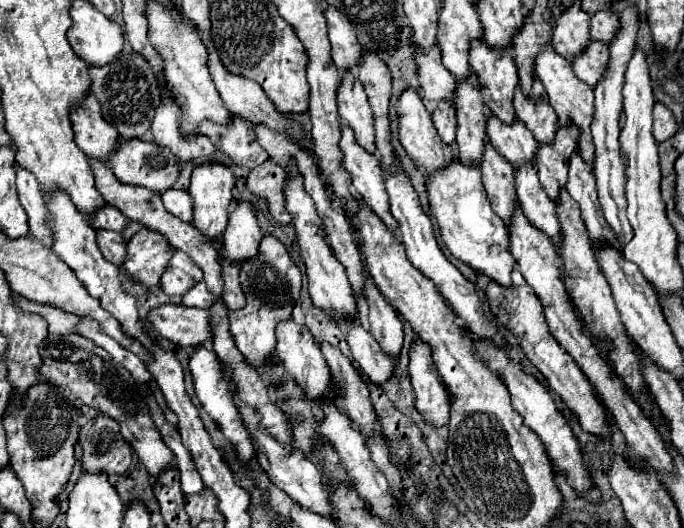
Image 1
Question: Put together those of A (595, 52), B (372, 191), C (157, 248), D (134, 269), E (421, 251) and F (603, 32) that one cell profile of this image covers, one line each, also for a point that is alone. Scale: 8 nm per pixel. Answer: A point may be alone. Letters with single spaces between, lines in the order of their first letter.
A
B
C D
E
F

